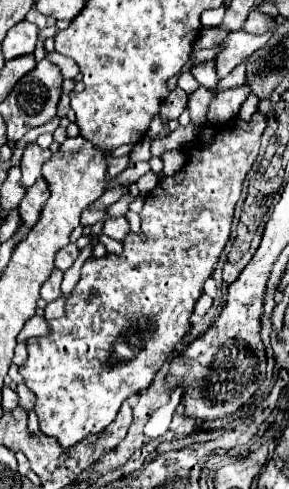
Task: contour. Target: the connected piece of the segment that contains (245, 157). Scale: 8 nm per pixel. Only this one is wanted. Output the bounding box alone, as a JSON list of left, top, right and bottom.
[20,108,268,448]

